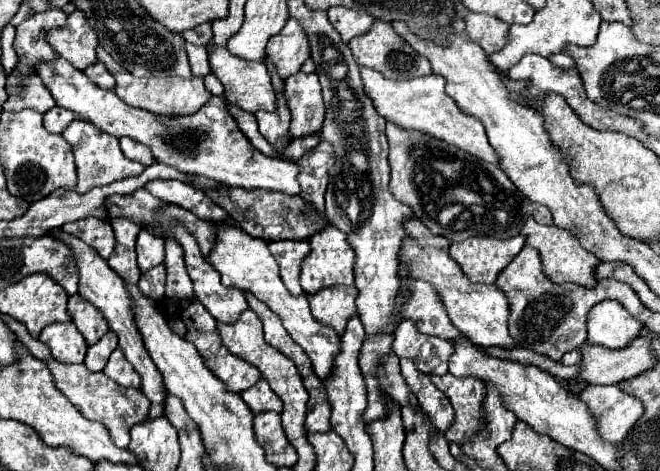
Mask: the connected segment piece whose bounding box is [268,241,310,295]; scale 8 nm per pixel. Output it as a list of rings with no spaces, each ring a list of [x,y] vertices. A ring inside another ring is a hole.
[[[272,241],[268,245],[272,257],[280,265],[280,277],[292,295],[302,295],[300,263],[308,255],[308,241]]]

